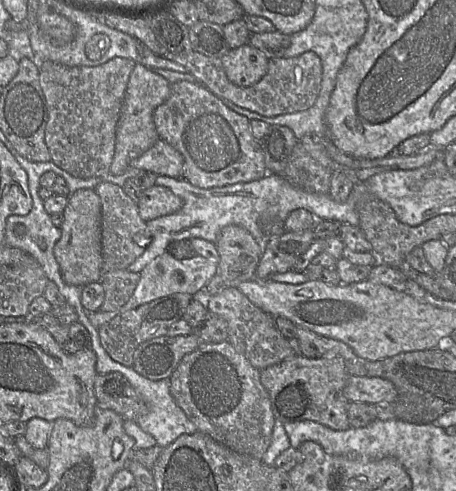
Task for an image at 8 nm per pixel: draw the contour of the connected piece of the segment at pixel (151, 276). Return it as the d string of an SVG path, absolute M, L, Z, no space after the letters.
M165 251L160 256L152 260L141 272L140 280L133 295L129 301L117 311L96 311L91 312L88 317L92 325L98 329L103 324L109 322L119 313L135 309L140 305L149 303L156 299L166 297L175 293L188 293L194 297L200 297L203 293L203 288L210 279L218 272L218 263L212 262L209 259L196 255L191 259L178 260L169 252Z

